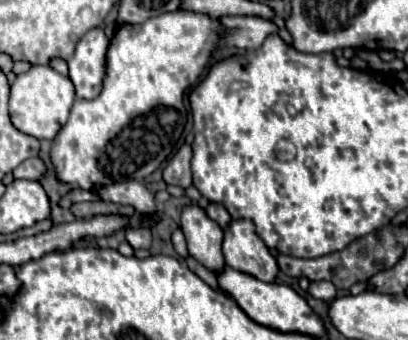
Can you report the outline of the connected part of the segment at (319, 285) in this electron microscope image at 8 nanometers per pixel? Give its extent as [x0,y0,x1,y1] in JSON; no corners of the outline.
[309,280,337,302]

